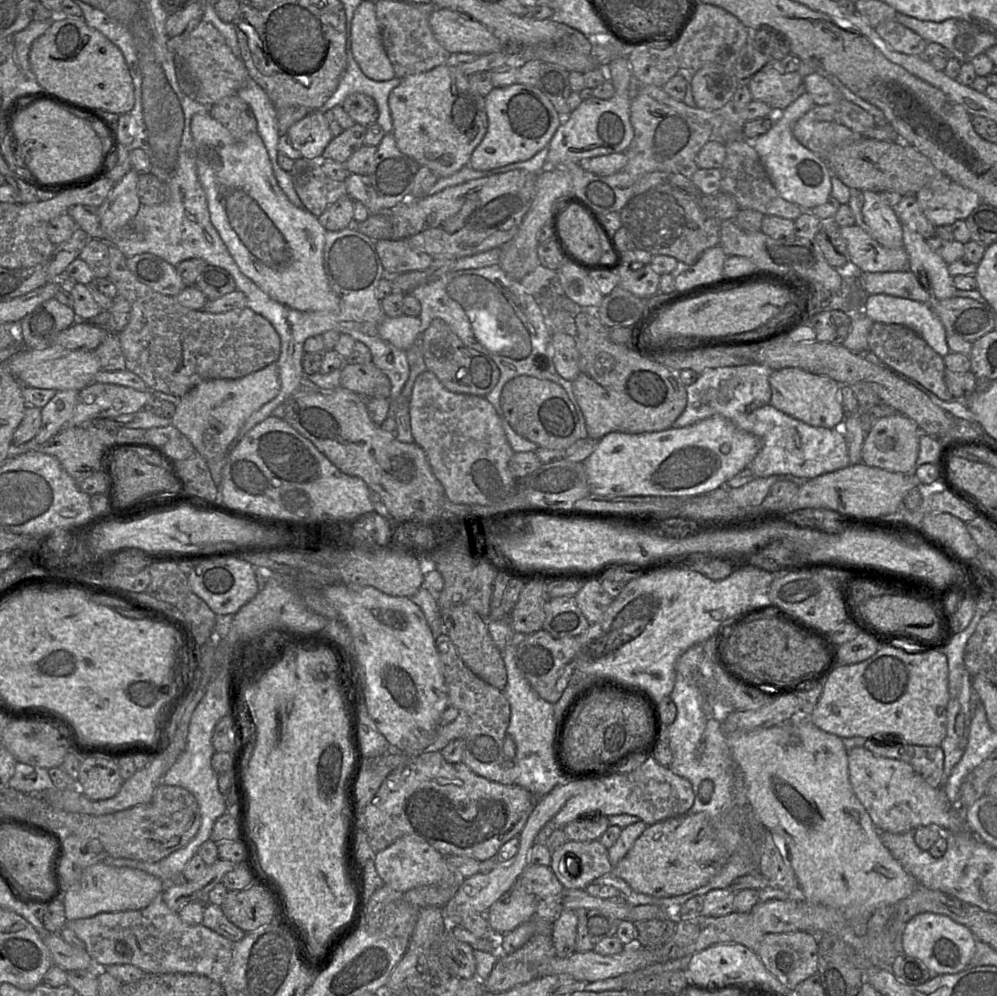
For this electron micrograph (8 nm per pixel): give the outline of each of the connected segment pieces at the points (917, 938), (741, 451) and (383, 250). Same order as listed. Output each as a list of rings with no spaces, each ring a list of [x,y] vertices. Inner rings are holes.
[[[921,913],[909,920],[902,935],[905,954],[921,960],[935,975],[957,974],[968,968],[977,939],[965,926],[936,913]]]
[[[714,415],[683,428],[659,432],[629,434],[611,432],[597,441],[592,454],[583,462],[589,493],[602,496],[696,496],[724,486],[747,468],[761,448],[760,440],[736,427],[720,415]]]
[[[379,239],[376,251],[384,270],[390,275],[424,270],[434,261],[433,256],[410,247],[402,240]]]

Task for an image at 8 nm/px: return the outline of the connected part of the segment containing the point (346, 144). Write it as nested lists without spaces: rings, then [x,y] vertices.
[[[357,123],[343,130],[326,146],[322,154],[323,160],[345,163],[354,152],[364,145],[366,131],[366,126]]]

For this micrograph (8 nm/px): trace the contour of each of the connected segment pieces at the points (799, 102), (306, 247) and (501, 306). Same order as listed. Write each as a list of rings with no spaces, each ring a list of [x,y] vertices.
[[[805,92],[784,110],[774,114],[772,126],[766,133],[749,140],[779,196],[803,210],[825,203],[831,193],[832,173],[826,161],[804,147],[792,133],[794,123],[814,105],[812,97]]]
[[[210,113],[194,114],[190,130],[196,148],[197,173],[206,193],[211,223],[241,272],[273,300],[290,308],[305,312],[337,310],[338,298],[331,290],[324,270],[326,230],[318,217],[303,207],[296,207],[284,194],[259,134],[249,133],[236,139]]]
[[[492,265],[447,272],[432,282],[418,286],[410,293],[421,304],[421,327],[418,338],[407,351],[410,374],[401,393],[404,401],[409,403],[416,378],[427,370],[422,352],[422,332],[432,320],[439,318],[451,327],[466,346],[490,357],[499,368],[499,381],[485,396],[496,410],[499,419],[504,418],[500,405],[504,385],[515,377],[531,376],[552,381],[566,391],[577,413],[579,439],[588,437],[585,418],[573,393],[572,382],[563,379],[555,370],[546,313],[526,292],[520,281],[510,278],[499,265]]]

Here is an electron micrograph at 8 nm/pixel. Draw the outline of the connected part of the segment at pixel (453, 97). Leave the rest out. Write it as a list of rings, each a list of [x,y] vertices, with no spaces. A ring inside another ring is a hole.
[[[452,57],[449,63],[403,78],[388,99],[393,121],[392,134],[398,149],[420,166],[428,167],[439,178],[468,166],[473,151],[483,140],[488,128],[485,97],[471,87],[468,76],[459,70],[458,64],[453,62]]]

